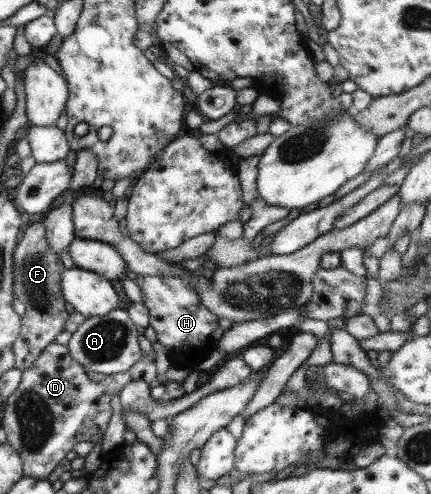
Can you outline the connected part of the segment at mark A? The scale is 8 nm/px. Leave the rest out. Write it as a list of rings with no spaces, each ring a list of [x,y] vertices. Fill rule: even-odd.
[[[113,309],[103,316],[84,317],[84,321],[71,333],[66,345],[69,356],[84,370],[110,375],[125,372],[143,354],[138,345],[141,330],[128,319],[125,309]]]

